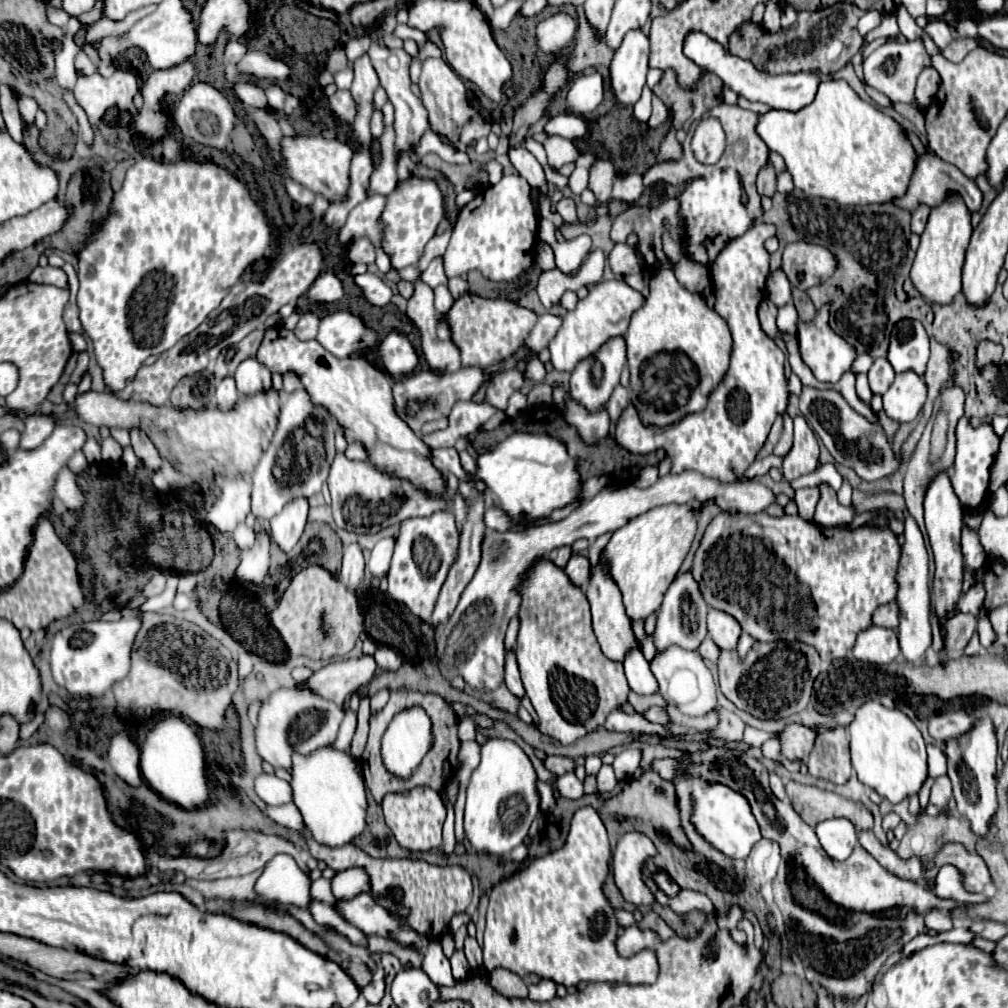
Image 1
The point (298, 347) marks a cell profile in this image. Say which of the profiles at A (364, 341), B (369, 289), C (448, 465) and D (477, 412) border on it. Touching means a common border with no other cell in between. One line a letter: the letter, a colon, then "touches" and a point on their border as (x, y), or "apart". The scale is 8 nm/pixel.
A: touches (330, 352)
B: apart
C: touches (432, 463)
D: touches (423, 442)

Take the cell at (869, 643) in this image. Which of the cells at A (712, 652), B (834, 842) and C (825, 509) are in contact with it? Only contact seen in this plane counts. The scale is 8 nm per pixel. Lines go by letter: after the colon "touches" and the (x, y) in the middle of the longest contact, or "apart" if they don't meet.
A: apart
B: apart
C: apart

